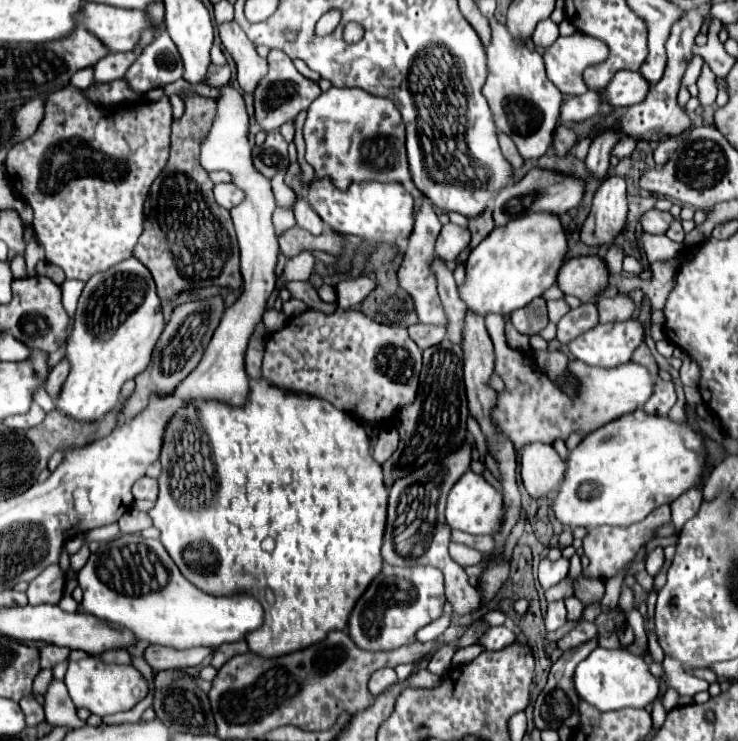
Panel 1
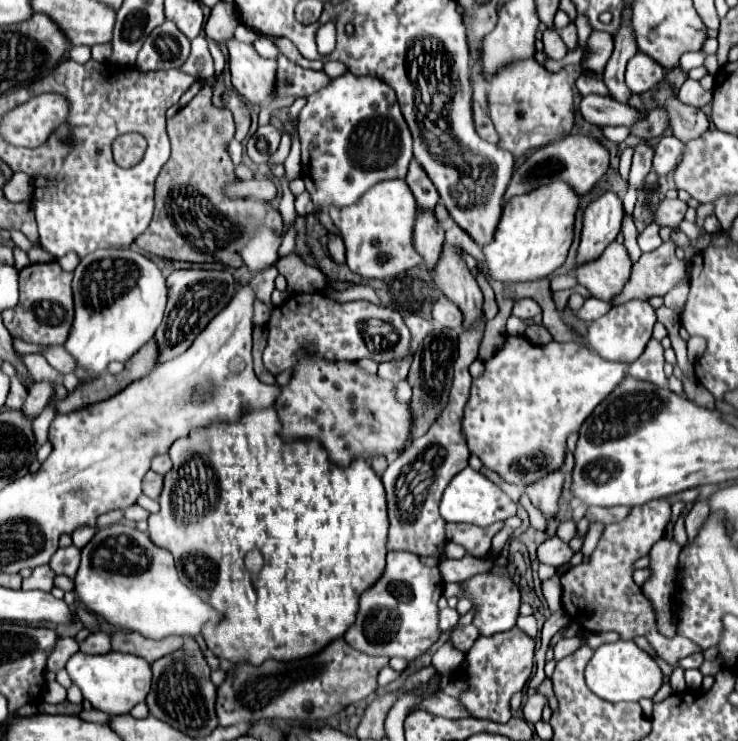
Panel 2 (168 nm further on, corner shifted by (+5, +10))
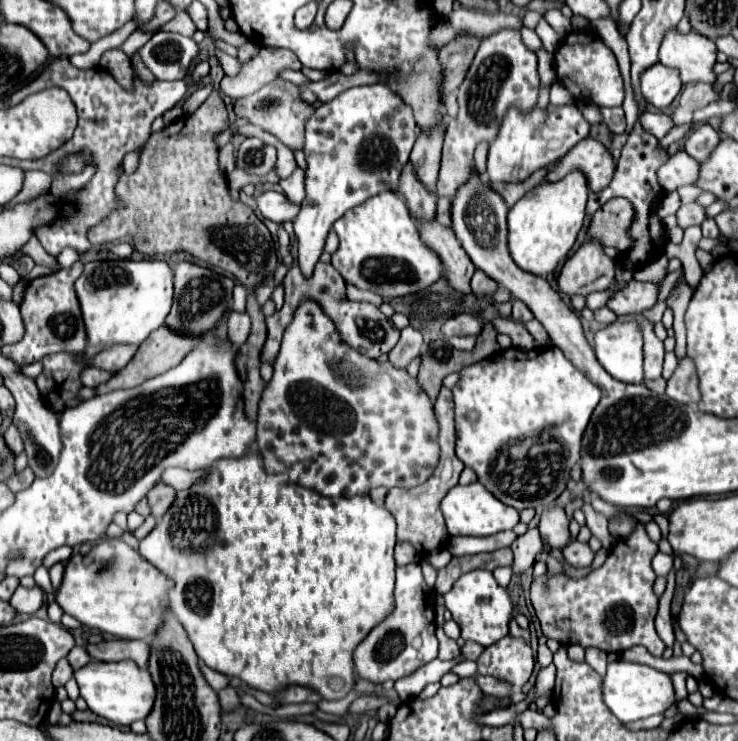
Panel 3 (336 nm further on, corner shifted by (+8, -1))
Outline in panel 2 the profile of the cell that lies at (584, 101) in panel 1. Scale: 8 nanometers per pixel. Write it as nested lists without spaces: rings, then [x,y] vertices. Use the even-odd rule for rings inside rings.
[[[585,95],[579,103],[579,111],[587,123],[605,125],[631,125],[635,119],[645,117],[645,111],[637,111],[631,105],[623,105],[603,95]]]

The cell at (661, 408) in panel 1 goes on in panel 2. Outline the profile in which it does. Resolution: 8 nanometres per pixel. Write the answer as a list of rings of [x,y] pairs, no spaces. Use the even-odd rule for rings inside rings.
[[[651,339],[643,351],[643,355],[633,361],[633,365],[629,367],[629,375],[637,377],[639,381],[649,381],[657,387],[665,387],[667,385],[667,377],[663,373],[663,347],[657,339]]]

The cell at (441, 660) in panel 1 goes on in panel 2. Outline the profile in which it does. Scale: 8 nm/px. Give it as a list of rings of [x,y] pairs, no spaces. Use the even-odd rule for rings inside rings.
[[[467,625],[467,627],[455,627],[449,633],[449,641],[455,649],[459,649],[461,653],[467,653],[471,649],[471,645],[475,643],[475,639],[479,637],[479,631],[475,629],[475,625]]]

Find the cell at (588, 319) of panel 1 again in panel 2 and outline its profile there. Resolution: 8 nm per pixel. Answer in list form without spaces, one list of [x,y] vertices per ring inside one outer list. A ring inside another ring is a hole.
[[[589,297],[589,299],[585,299],[583,307],[575,311],[575,317],[577,317],[577,319],[583,319],[583,321],[589,323],[589,321],[595,321],[595,319],[599,319],[601,315],[605,315],[609,309],[611,309],[611,305],[609,305],[607,301]]]

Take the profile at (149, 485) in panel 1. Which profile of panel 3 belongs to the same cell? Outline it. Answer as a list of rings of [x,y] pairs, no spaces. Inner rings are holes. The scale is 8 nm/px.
[[[158,482],[150,492],[148,492],[148,502],[152,508],[152,516],[156,516],[158,520],[168,512],[170,504],[174,502],[176,490],[164,482]]]

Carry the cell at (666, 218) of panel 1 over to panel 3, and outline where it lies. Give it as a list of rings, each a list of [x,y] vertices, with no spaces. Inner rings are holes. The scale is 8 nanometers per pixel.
[[[692,202],[692,204],[684,204],[680,210],[678,210],[678,224],[680,228],[688,228],[692,224],[702,224],[708,216],[706,216],[706,208],[700,206],[698,202]]]

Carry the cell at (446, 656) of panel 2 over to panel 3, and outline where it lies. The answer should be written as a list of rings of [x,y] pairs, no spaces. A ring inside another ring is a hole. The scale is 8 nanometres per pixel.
[[[442,626],[436,628],[436,638],[438,638],[438,642],[440,642],[440,654],[438,654],[440,660],[452,660],[452,658],[456,658],[456,656],[460,654],[458,644],[444,634]]]

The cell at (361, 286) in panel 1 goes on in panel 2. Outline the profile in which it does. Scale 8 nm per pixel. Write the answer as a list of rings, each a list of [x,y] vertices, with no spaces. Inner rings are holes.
[[[331,235],[331,243],[329,243],[329,253],[333,257],[335,263],[345,263],[345,245],[339,237]]]

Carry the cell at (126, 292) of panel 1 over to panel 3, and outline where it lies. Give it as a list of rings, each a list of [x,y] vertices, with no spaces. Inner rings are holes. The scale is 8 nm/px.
[[[100,260],[88,262],[82,276],[76,280],[76,294],[82,306],[82,316],[90,346],[112,344],[142,344],[150,332],[160,328],[170,312],[174,298],[174,276],[166,260]]]

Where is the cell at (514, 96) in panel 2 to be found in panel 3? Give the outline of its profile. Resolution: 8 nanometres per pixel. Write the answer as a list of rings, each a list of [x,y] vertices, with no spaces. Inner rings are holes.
[[[574,104],[548,108],[546,112],[534,108],[530,114],[520,114],[516,108],[510,108],[502,120],[498,138],[490,144],[488,176],[492,182],[524,182],[532,172],[568,154],[568,150],[588,138],[588,134],[590,122]]]

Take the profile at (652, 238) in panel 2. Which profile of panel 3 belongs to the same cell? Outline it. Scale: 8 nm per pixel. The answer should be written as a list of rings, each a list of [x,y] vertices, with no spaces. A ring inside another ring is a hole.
[[[670,192],[662,198],[660,202],[660,218],[666,218],[670,214],[676,214],[680,208],[680,194],[678,192]]]

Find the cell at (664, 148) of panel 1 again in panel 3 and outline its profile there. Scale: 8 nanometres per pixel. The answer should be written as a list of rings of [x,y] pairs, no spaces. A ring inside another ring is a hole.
[[[676,152],[674,156],[670,156],[670,160],[658,170],[658,180],[660,186],[666,192],[678,190],[680,186],[688,186],[694,184],[694,180],[698,180],[698,160],[694,160],[692,156],[688,156],[686,152]]]

